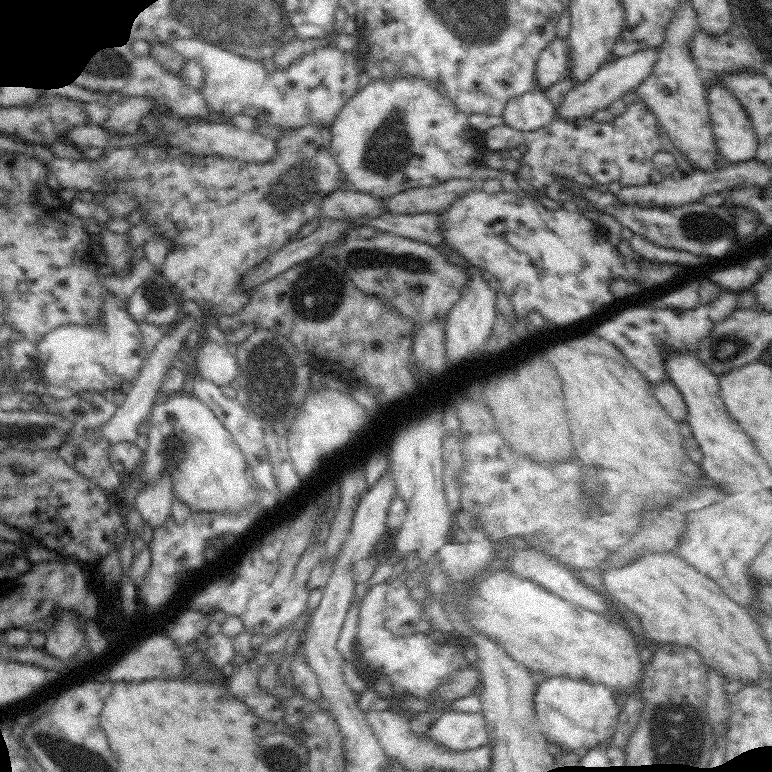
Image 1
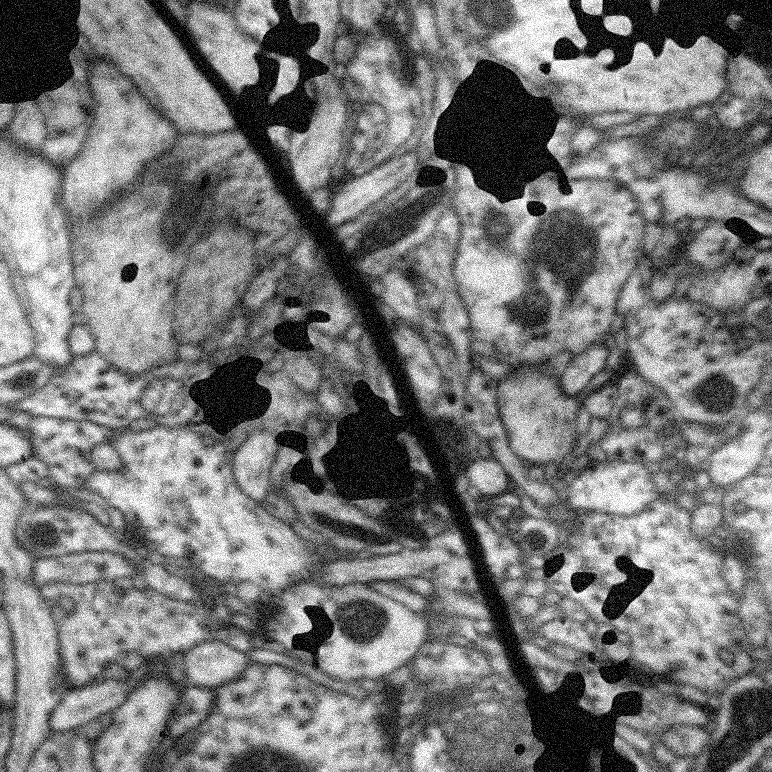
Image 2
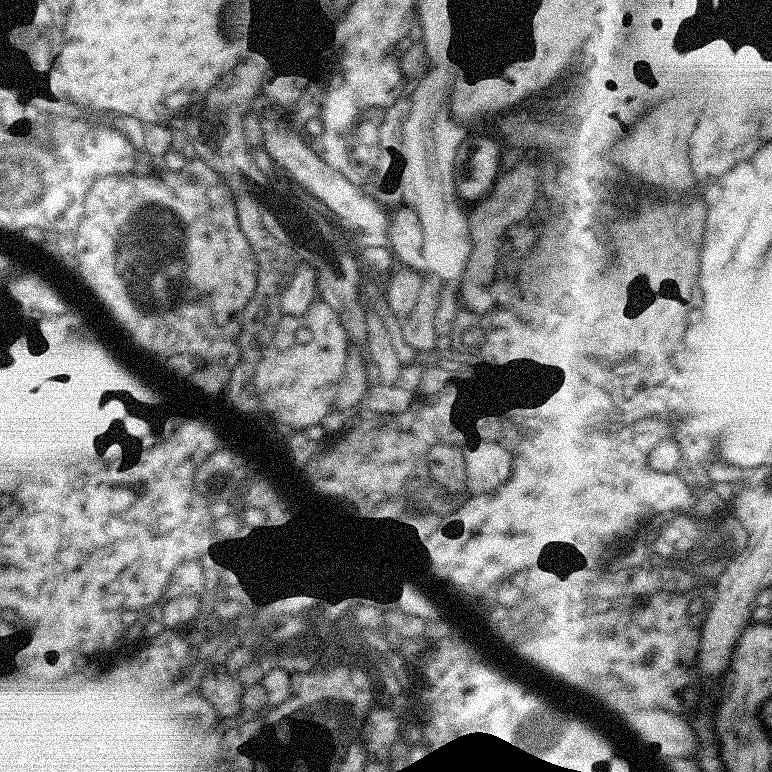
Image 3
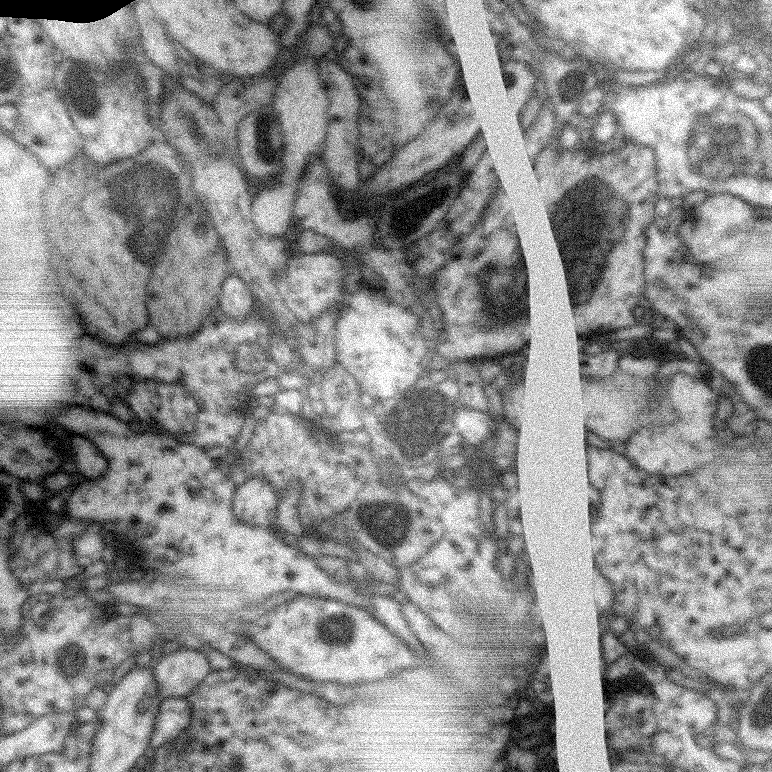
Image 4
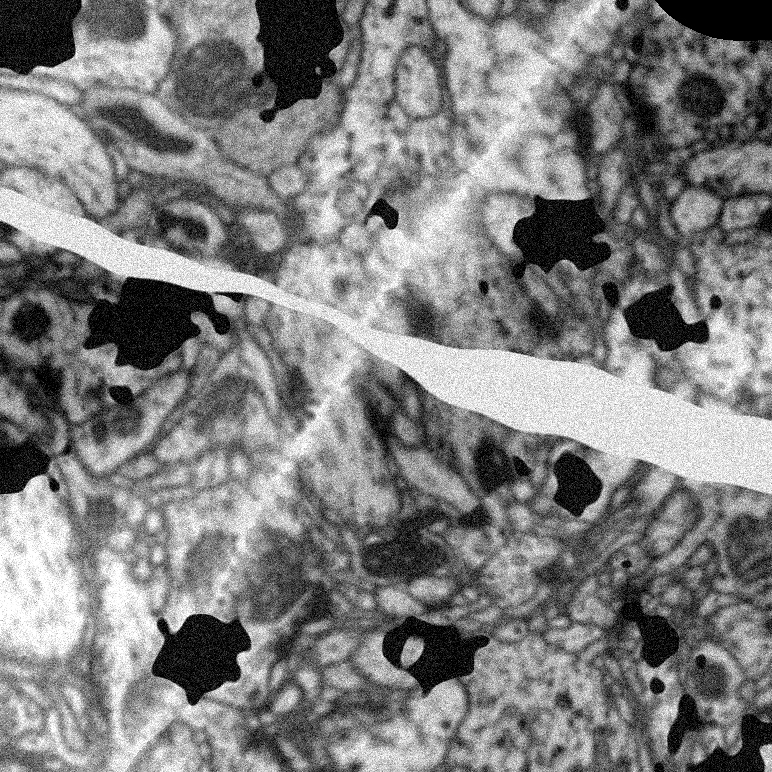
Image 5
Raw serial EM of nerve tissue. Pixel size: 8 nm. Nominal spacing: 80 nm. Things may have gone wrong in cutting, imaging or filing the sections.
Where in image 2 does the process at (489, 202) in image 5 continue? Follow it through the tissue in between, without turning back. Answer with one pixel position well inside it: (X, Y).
(250, 471)

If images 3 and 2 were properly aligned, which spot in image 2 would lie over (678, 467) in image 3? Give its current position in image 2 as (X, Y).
(84, 460)

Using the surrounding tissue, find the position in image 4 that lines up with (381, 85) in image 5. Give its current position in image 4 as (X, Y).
(159, 366)

